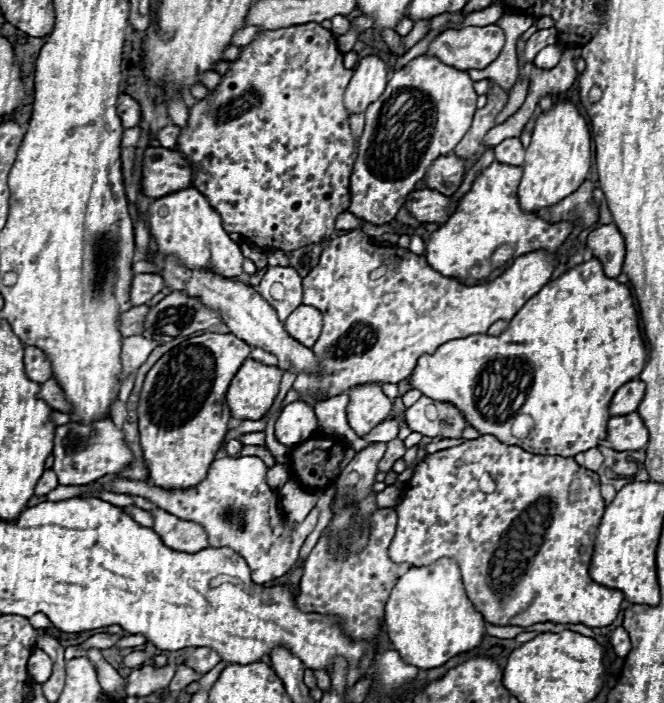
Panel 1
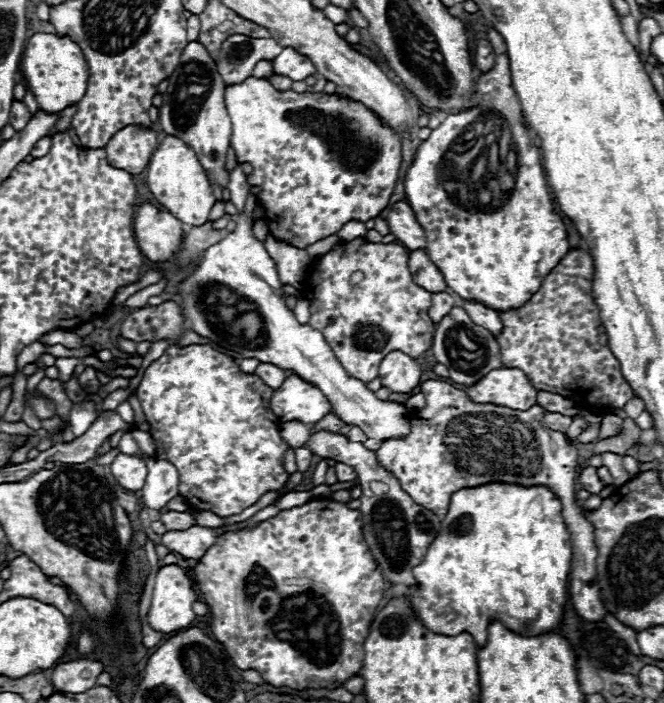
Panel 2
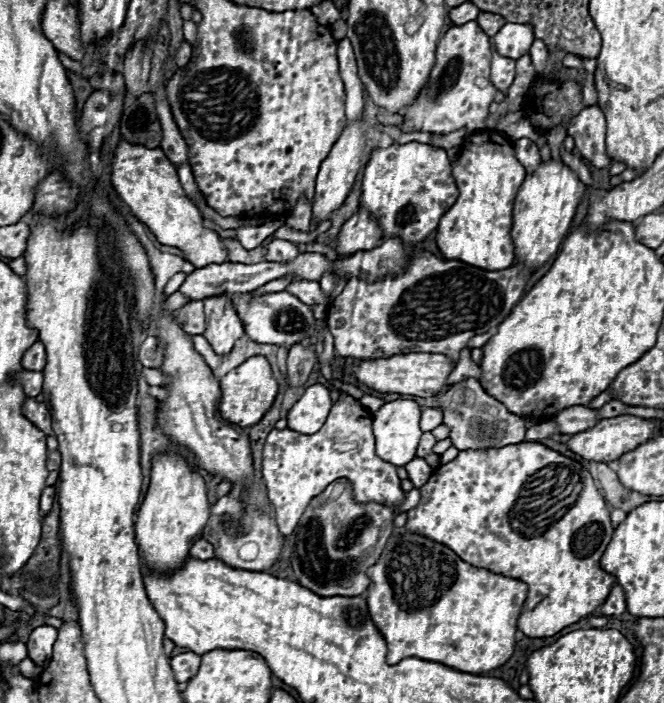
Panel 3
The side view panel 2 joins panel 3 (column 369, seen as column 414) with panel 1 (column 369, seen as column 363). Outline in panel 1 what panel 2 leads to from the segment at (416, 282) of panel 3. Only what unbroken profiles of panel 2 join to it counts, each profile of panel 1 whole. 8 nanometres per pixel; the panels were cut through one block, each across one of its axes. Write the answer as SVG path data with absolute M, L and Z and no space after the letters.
M360 230L338 236L322 250L318 266L304 278L304 304L318 308L324 316L322 334L312 346L320 372L298 374L292 388L300 394L302 402L314 406L316 402L338 396L364 382L398 384L412 374L418 356L432 354L438 346L450 340L484 334L496 320L510 320L534 294L542 290L556 264L558 254L550 258L542 250L530 252L516 258L514 264L496 280L478 286L464 286L456 278L446 278L434 272L424 256L398 246L376 246Z

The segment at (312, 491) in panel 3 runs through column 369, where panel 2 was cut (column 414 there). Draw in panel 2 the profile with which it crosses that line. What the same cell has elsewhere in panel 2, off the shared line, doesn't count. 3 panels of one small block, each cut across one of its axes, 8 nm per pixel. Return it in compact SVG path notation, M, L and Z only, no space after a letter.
M426 380L420 384L420 392L426 398L424 408L410 412L410 434L404 438L388 438L382 442L382 446L376 450L376 458L382 462L386 470L390 470L398 480L404 492L412 496L412 500L426 510L434 512L436 516L444 516L450 506L450 496L460 488L472 488L482 486L488 482L510 482L510 484L544 484L548 486L562 502L562 516L566 522L566 528L570 532L572 540L572 570L570 570L570 582L568 592L572 606L580 618L586 622L602 622L606 616L606 608L600 602L600 588L598 588L598 576L596 576L596 556L598 550L594 546L594 534L592 526L582 516L582 508L576 504L576 468L578 468L578 450L574 442L566 438L564 432L556 432L546 428L542 422L544 408L538 404L530 410L510 410L494 404L474 404L466 398L462 390L456 390L454 386L438 380Z

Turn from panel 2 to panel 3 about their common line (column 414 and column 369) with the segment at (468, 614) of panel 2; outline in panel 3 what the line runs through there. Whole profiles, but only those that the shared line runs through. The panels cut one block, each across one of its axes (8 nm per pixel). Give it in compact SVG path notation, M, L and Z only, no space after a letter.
M412 532L392 534L380 560L370 566L366 574L372 580L372 586L366 590L368 612L388 642L388 664L398 664L404 658L422 658L460 672L482 674L500 668L514 654L516 622L528 596L528 586L522 580L476 568L460 560L448 546Z

